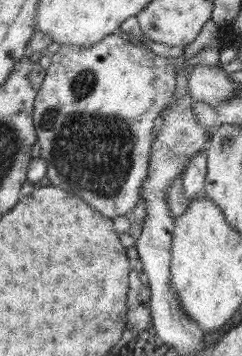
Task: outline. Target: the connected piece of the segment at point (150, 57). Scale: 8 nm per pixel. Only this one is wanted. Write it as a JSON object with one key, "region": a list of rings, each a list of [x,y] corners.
{"region":[[[116,34],[107,35],[103,40],[88,47],[77,45],[62,46],[51,56],[51,64],[46,69],[46,75],[34,100],[34,113],[32,116],[34,118],[36,140],[41,145],[40,158],[43,158],[47,163],[46,176],[49,178],[50,184],[80,196],[97,212],[107,218],[113,219],[115,216],[126,216],[129,214],[140,199],[141,186],[144,184],[144,178],[148,175],[148,162],[154,139],[154,126],[157,124],[158,116],[168,106],[174,96],[177,72],[178,70],[171,59],[160,57],[153,53],[148,46],[135,45]]]}

